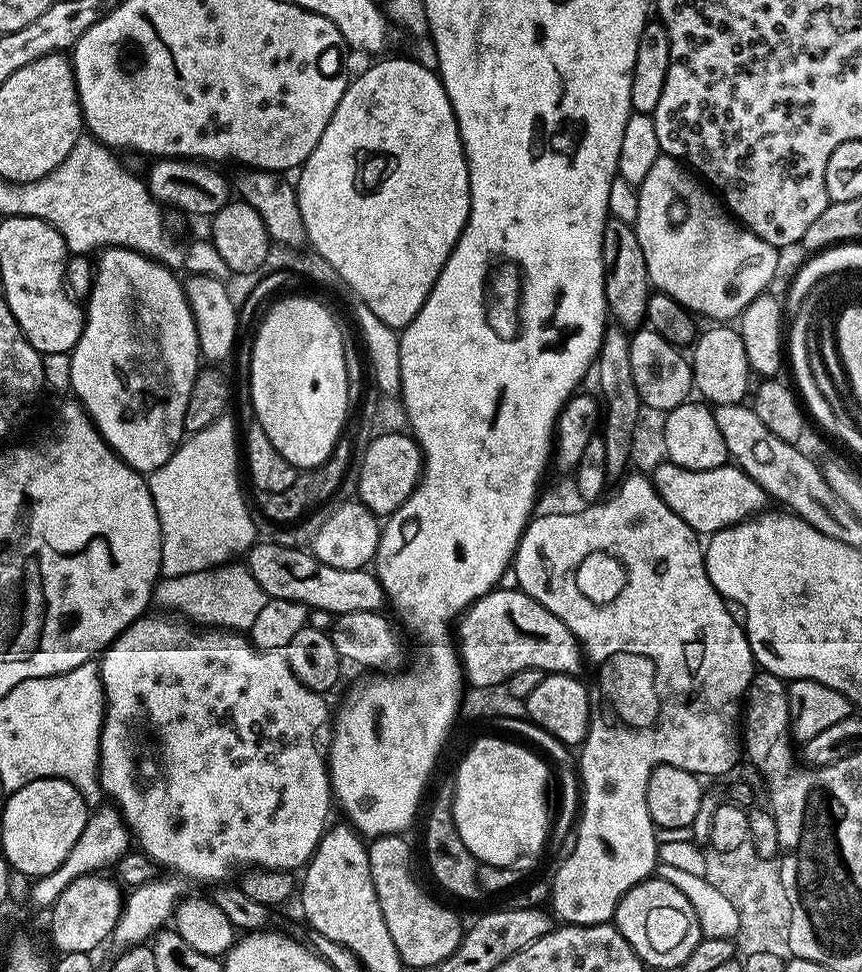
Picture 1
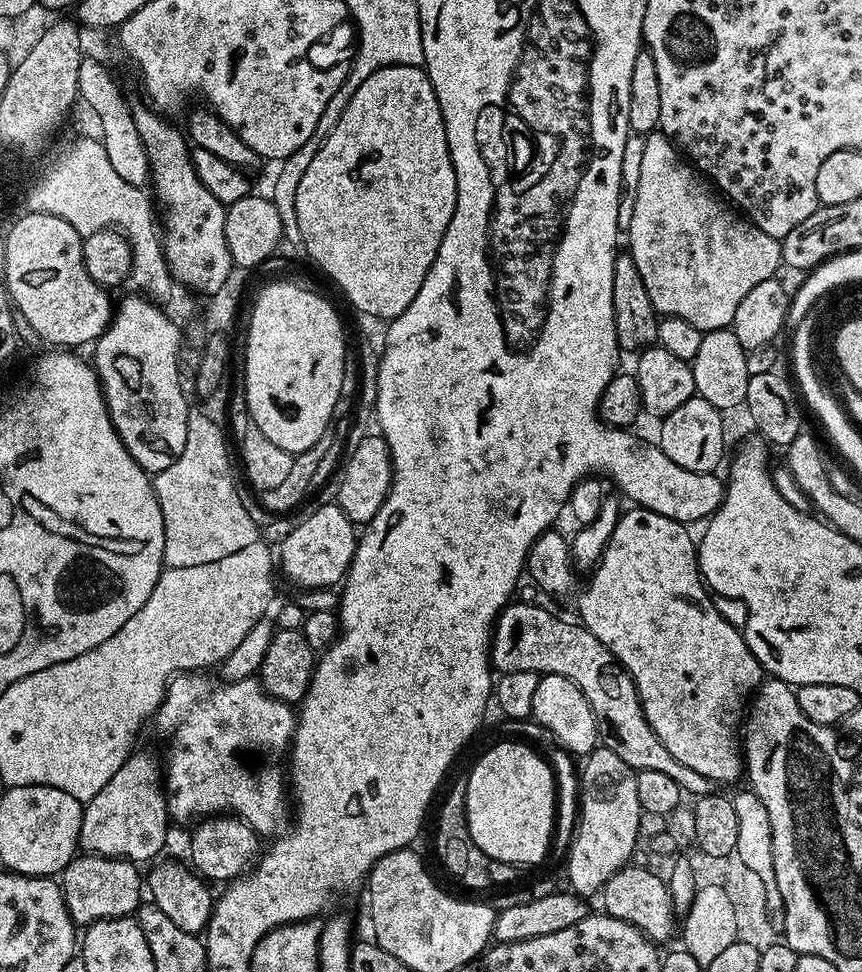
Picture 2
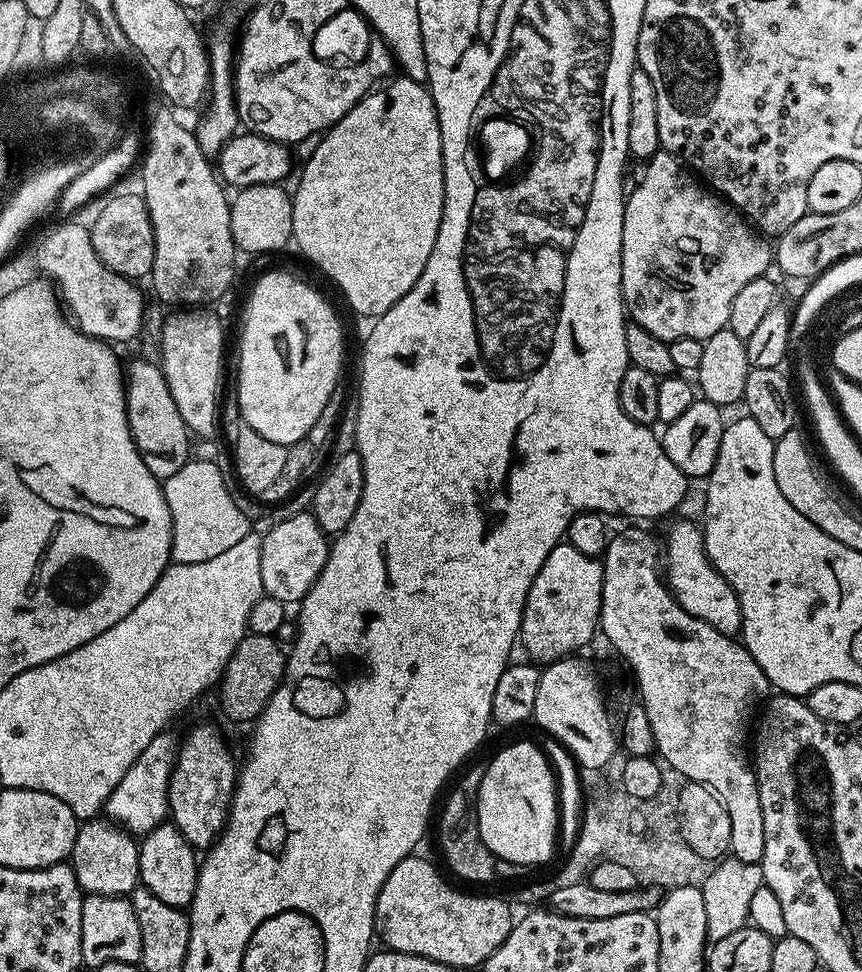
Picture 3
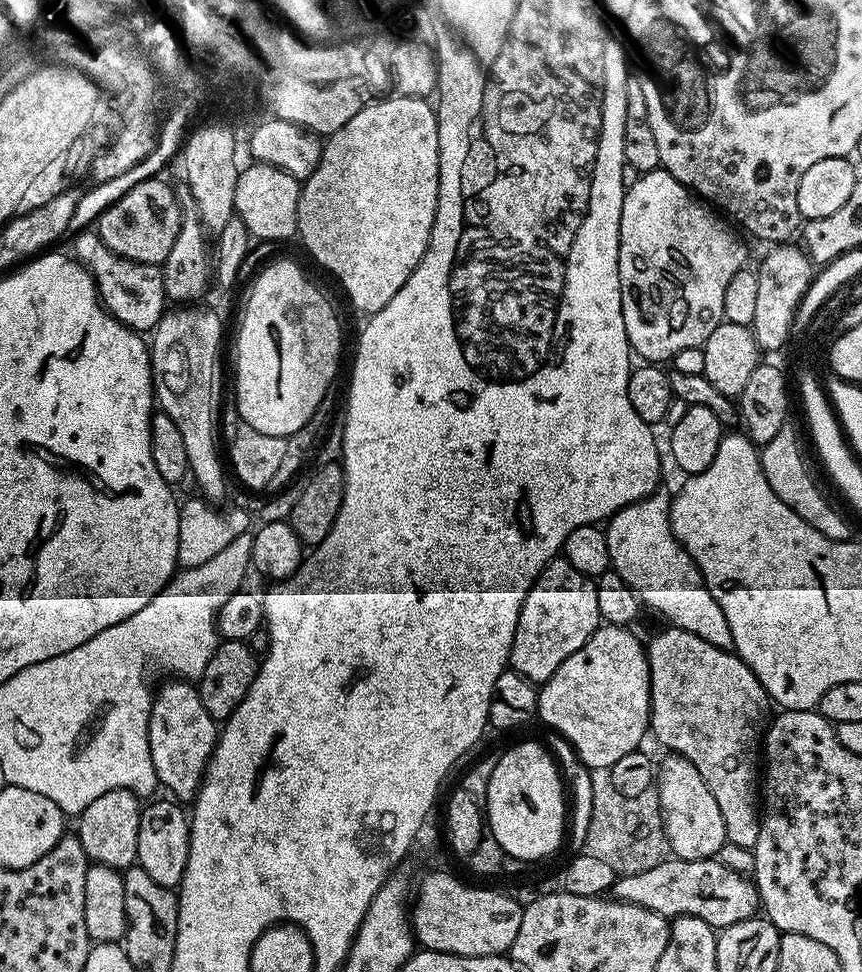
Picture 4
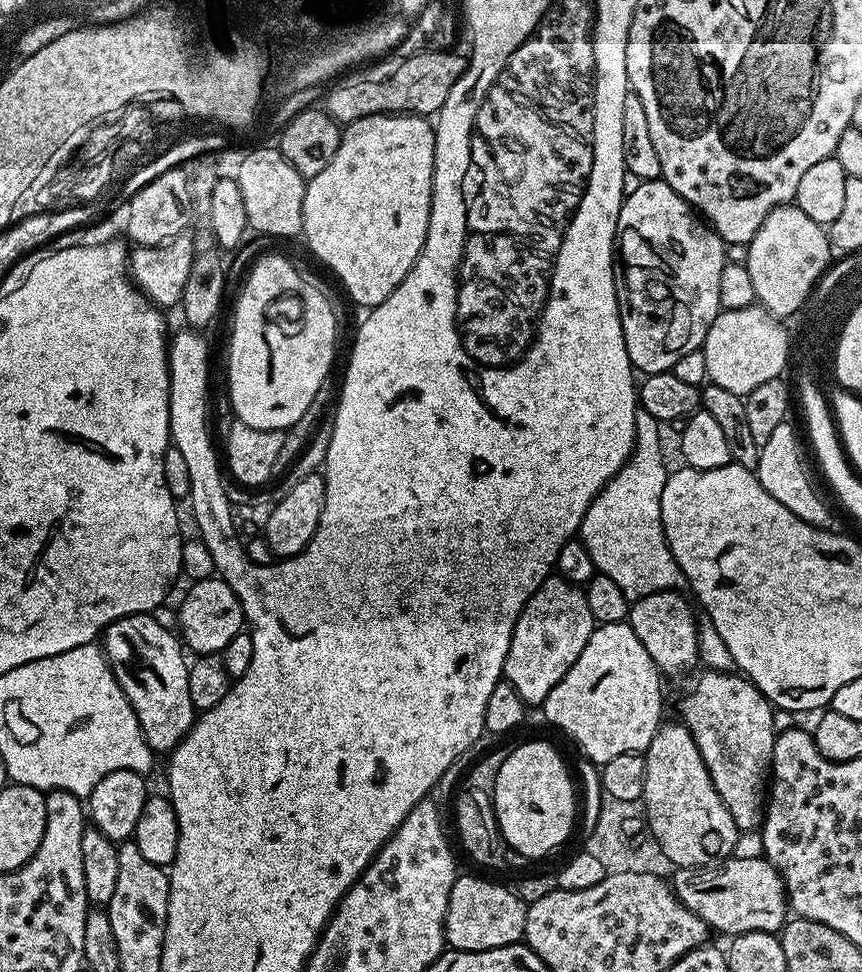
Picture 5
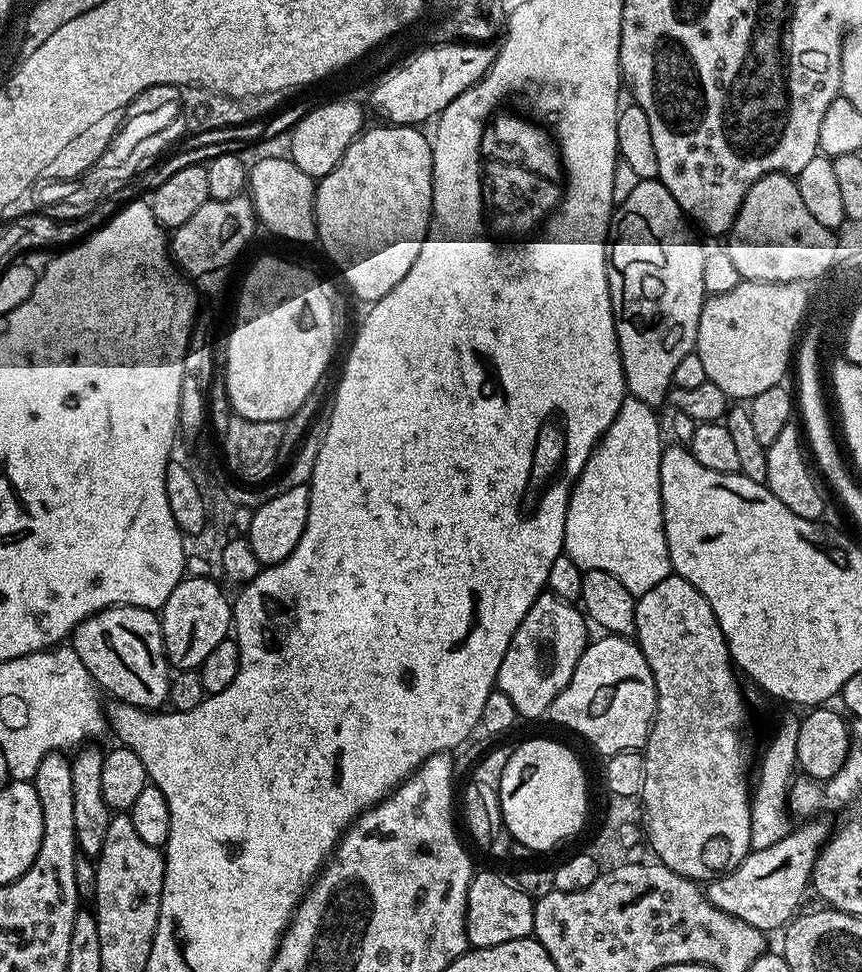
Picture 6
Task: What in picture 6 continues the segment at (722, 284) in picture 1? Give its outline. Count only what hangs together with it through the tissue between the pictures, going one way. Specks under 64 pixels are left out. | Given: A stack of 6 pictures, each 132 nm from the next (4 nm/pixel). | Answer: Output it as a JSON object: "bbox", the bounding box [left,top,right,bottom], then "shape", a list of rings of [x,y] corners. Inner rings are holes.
{"bbox":[608,179,706,406],"shape":[[[659,179],[640,180],[638,186],[630,190],[630,198],[615,205],[612,223],[608,225],[608,289],[624,371],[624,386],[628,396],[651,406],[659,406],[663,400],[665,403],[669,399],[674,369],[696,346],[698,318],[702,318],[702,306],[706,299],[702,286],[706,248],[692,237],[691,231],[693,229],[678,202],[674,202],[670,190],[666,190]]]}

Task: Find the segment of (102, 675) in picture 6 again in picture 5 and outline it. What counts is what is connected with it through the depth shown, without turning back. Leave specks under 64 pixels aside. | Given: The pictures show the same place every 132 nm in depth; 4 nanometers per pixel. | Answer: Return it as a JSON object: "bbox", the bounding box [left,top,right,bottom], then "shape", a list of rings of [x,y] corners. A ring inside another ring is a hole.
{"bbox":[102,612,198,753],"shape":[[[139,612],[133,616],[118,618],[113,624],[108,625],[102,633],[102,647],[108,658],[108,664],[112,667],[114,678],[118,686],[122,686],[126,698],[132,704],[142,734],[153,753],[171,753],[172,749],[177,748],[182,742],[182,738],[186,738],[198,715],[194,702],[190,702],[189,661],[184,660],[186,652],[177,633],[169,625],[161,624],[155,615]]]}

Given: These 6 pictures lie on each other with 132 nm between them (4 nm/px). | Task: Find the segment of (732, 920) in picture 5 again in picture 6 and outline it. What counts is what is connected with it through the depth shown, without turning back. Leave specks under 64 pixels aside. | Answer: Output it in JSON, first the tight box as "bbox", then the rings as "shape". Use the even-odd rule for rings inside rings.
{"bbox":[707,818,830,934],"shape":[[[808,818],[801,824],[804,825],[793,827],[788,836],[774,842],[774,846],[749,851],[734,871],[707,881],[708,900],[714,902],[718,910],[726,910],[726,914],[750,922],[750,926],[765,934],[771,934],[775,928],[783,929],[801,911],[800,903],[804,900],[804,891],[809,891],[816,859],[830,835],[830,827],[824,818]]]}

